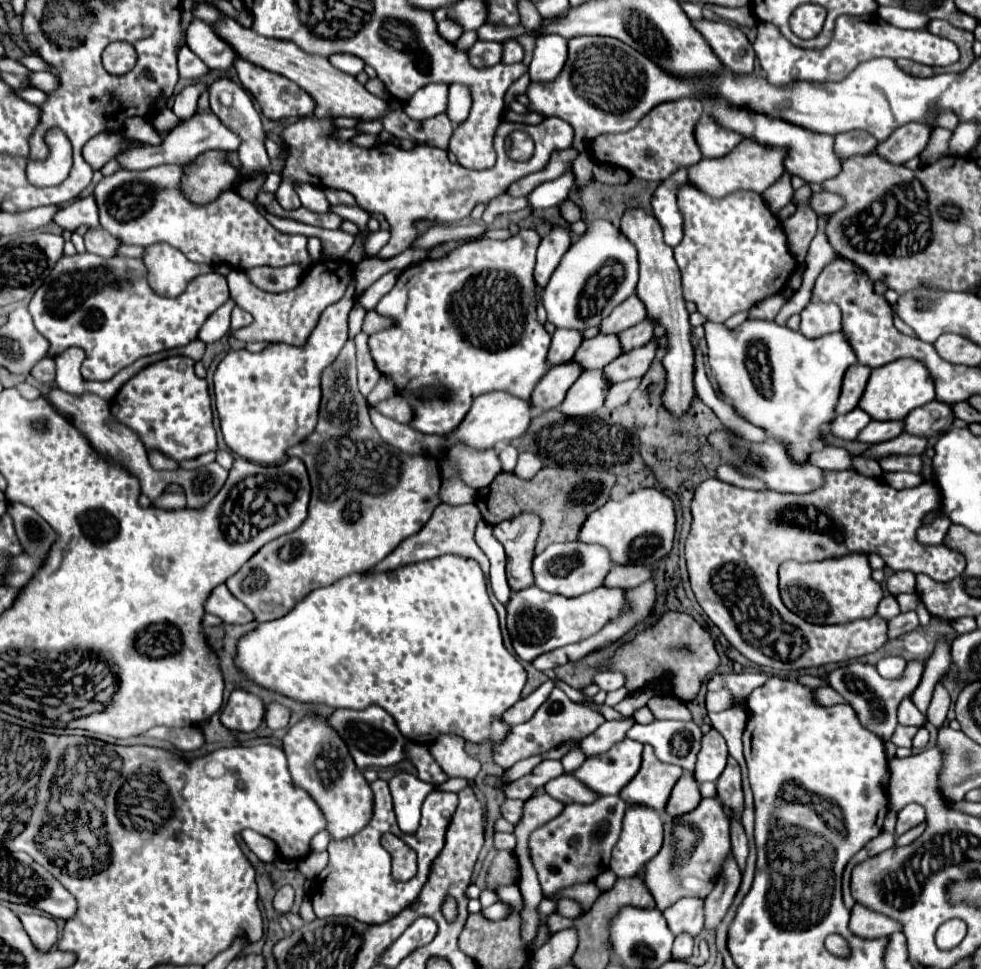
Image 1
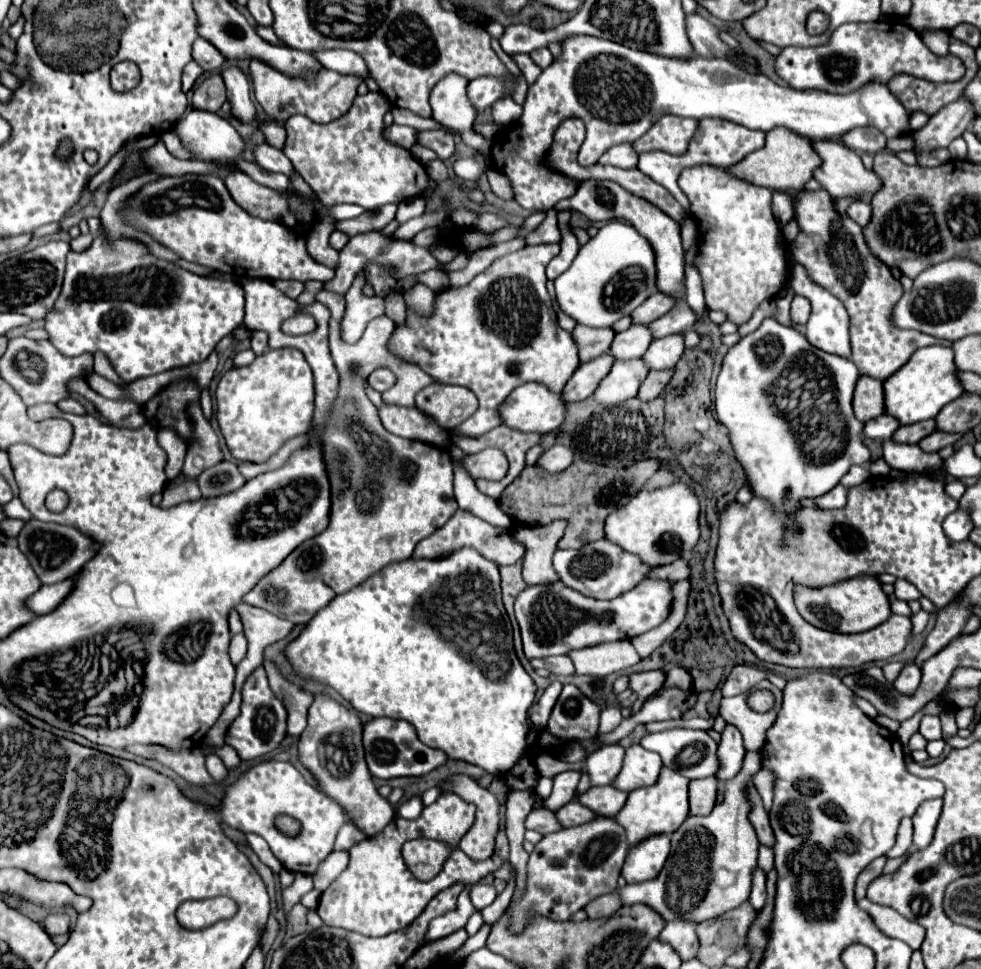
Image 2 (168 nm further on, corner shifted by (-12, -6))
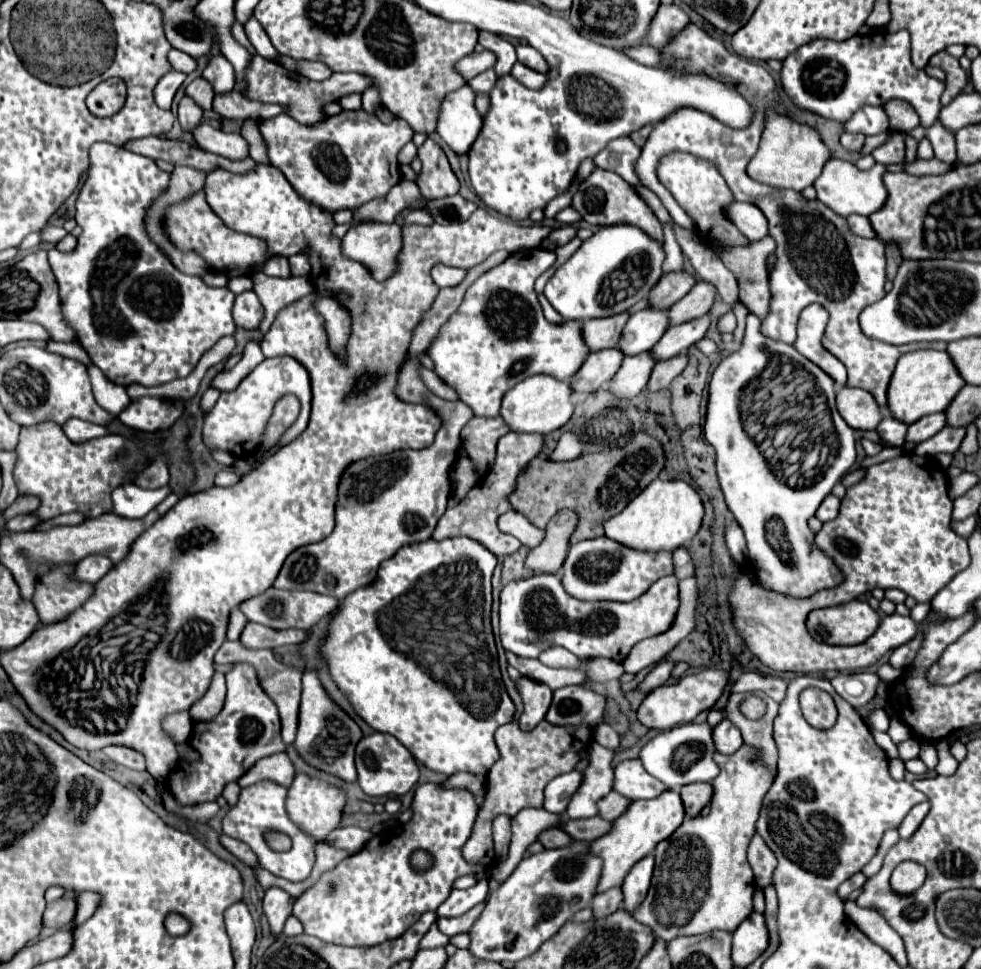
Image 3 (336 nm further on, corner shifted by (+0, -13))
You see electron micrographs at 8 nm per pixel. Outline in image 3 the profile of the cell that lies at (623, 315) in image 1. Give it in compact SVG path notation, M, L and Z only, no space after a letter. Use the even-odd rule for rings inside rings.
M686 269L682 271L670 271L660 277L656 287L650 291L650 307L656 309L668 309L676 301L680 301L694 285L698 283L698 277Z

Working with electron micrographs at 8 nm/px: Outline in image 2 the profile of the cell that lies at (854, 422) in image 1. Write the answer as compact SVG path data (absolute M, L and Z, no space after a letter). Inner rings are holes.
M882 414L864 424L864 436L872 438L872 440L884 440L884 438L888 440L898 426L900 426L900 422L894 416Z

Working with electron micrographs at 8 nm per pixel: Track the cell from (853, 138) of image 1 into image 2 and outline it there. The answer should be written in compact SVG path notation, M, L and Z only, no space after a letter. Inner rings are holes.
M856 128L846 136L842 136L842 142L848 148L866 154L876 154L886 148L886 136L876 128Z

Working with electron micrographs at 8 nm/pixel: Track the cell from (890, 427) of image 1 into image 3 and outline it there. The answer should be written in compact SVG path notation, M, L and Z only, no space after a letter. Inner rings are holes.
M934 413L934 415L922 417L920 421L916 421L908 427L906 441L914 441L914 443L926 441L928 437L936 435L944 425L946 425L946 415L944 413Z

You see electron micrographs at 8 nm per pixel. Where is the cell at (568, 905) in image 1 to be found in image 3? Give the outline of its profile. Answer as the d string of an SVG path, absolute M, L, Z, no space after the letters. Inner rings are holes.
M612 889L608 893L602 893L602 895L596 895L594 901L592 901L592 909L594 909L594 919L604 919L608 917L610 913L614 913L616 909L622 907L622 889Z

